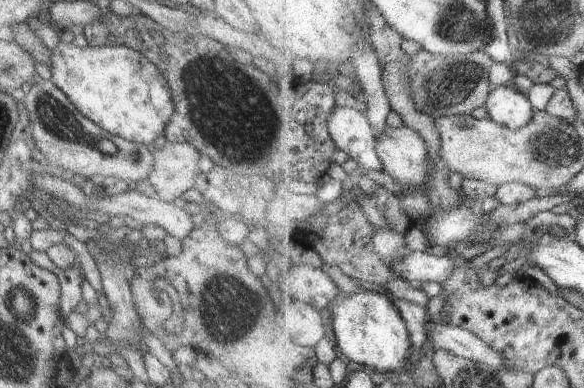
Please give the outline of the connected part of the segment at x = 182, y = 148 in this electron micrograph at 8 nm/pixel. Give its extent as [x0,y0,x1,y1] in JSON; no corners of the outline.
[146,141,200,202]

